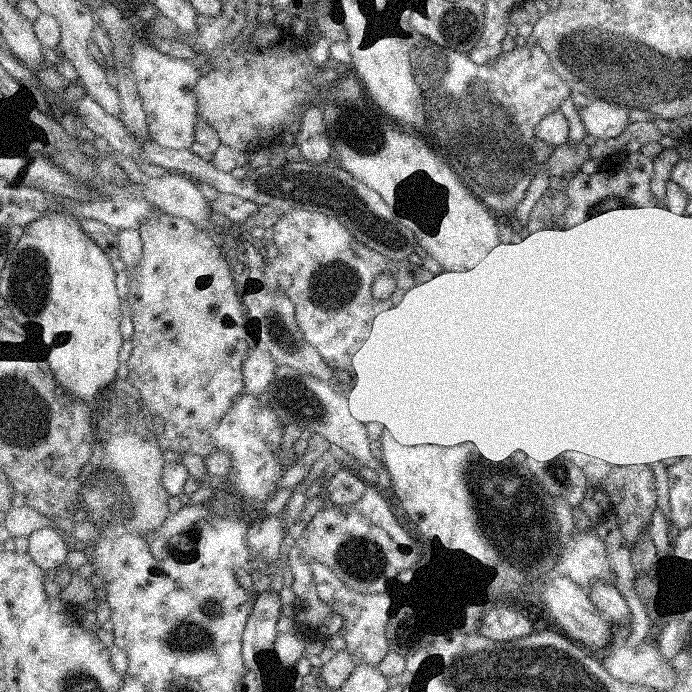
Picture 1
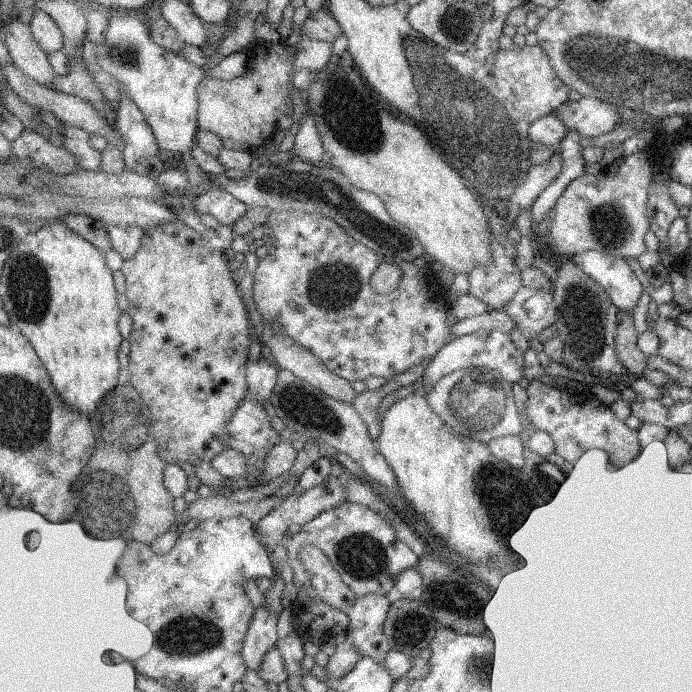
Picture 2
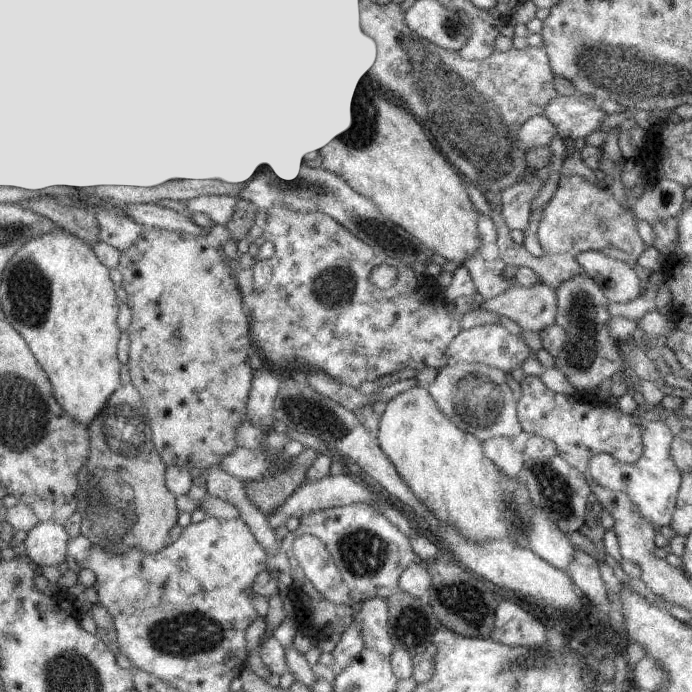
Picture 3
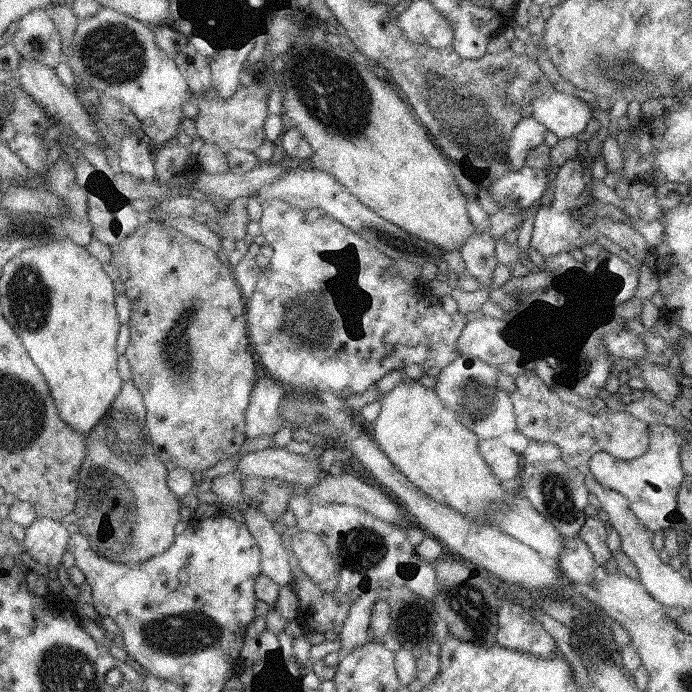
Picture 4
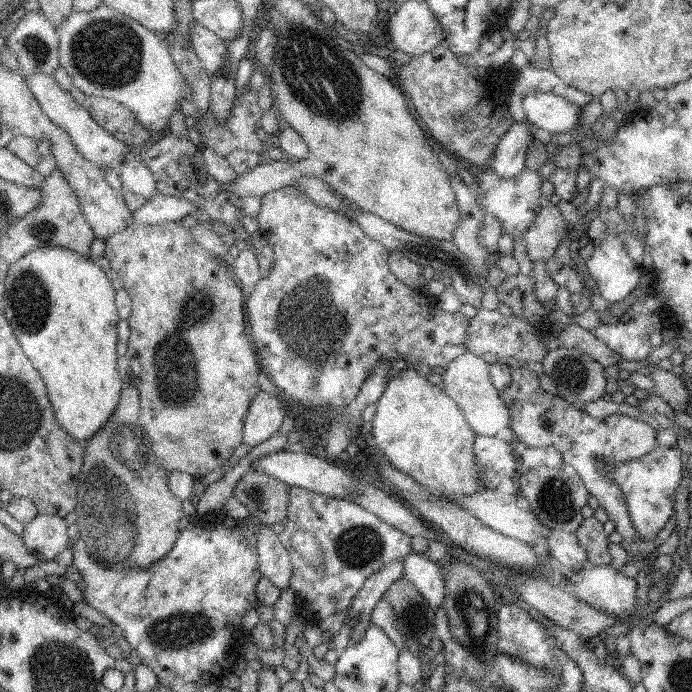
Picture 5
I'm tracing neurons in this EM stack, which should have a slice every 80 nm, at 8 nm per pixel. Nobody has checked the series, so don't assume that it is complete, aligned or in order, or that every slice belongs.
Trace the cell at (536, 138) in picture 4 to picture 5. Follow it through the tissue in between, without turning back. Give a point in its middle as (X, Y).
(508, 160)

